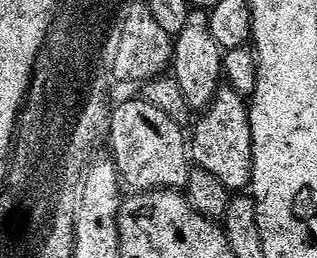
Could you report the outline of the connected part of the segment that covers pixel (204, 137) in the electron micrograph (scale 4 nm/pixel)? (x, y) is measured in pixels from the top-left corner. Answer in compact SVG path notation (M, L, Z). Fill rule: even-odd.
M227 83L220 84L212 100L209 101L204 111L198 116L200 117L193 129L189 139L189 155L198 168L208 172L211 176L221 182L228 191L241 191L250 184L252 180L253 168L253 146L255 139L251 135L251 123L249 115L245 107L246 100L241 98Z

